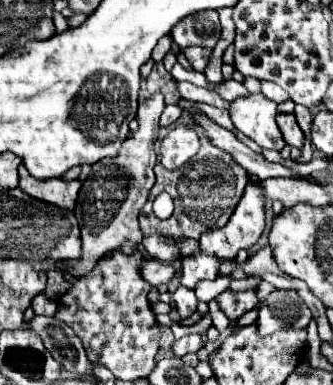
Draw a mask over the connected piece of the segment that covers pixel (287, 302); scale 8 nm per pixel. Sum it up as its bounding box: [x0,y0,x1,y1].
[259,290,311,336]

